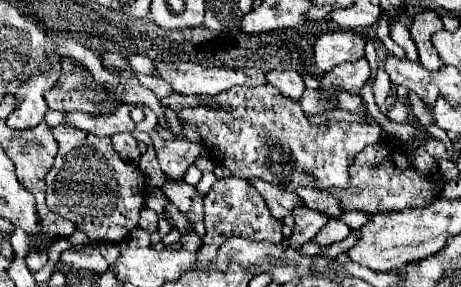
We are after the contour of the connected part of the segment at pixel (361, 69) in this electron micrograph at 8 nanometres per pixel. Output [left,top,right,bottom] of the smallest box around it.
[319,58,371,108]

